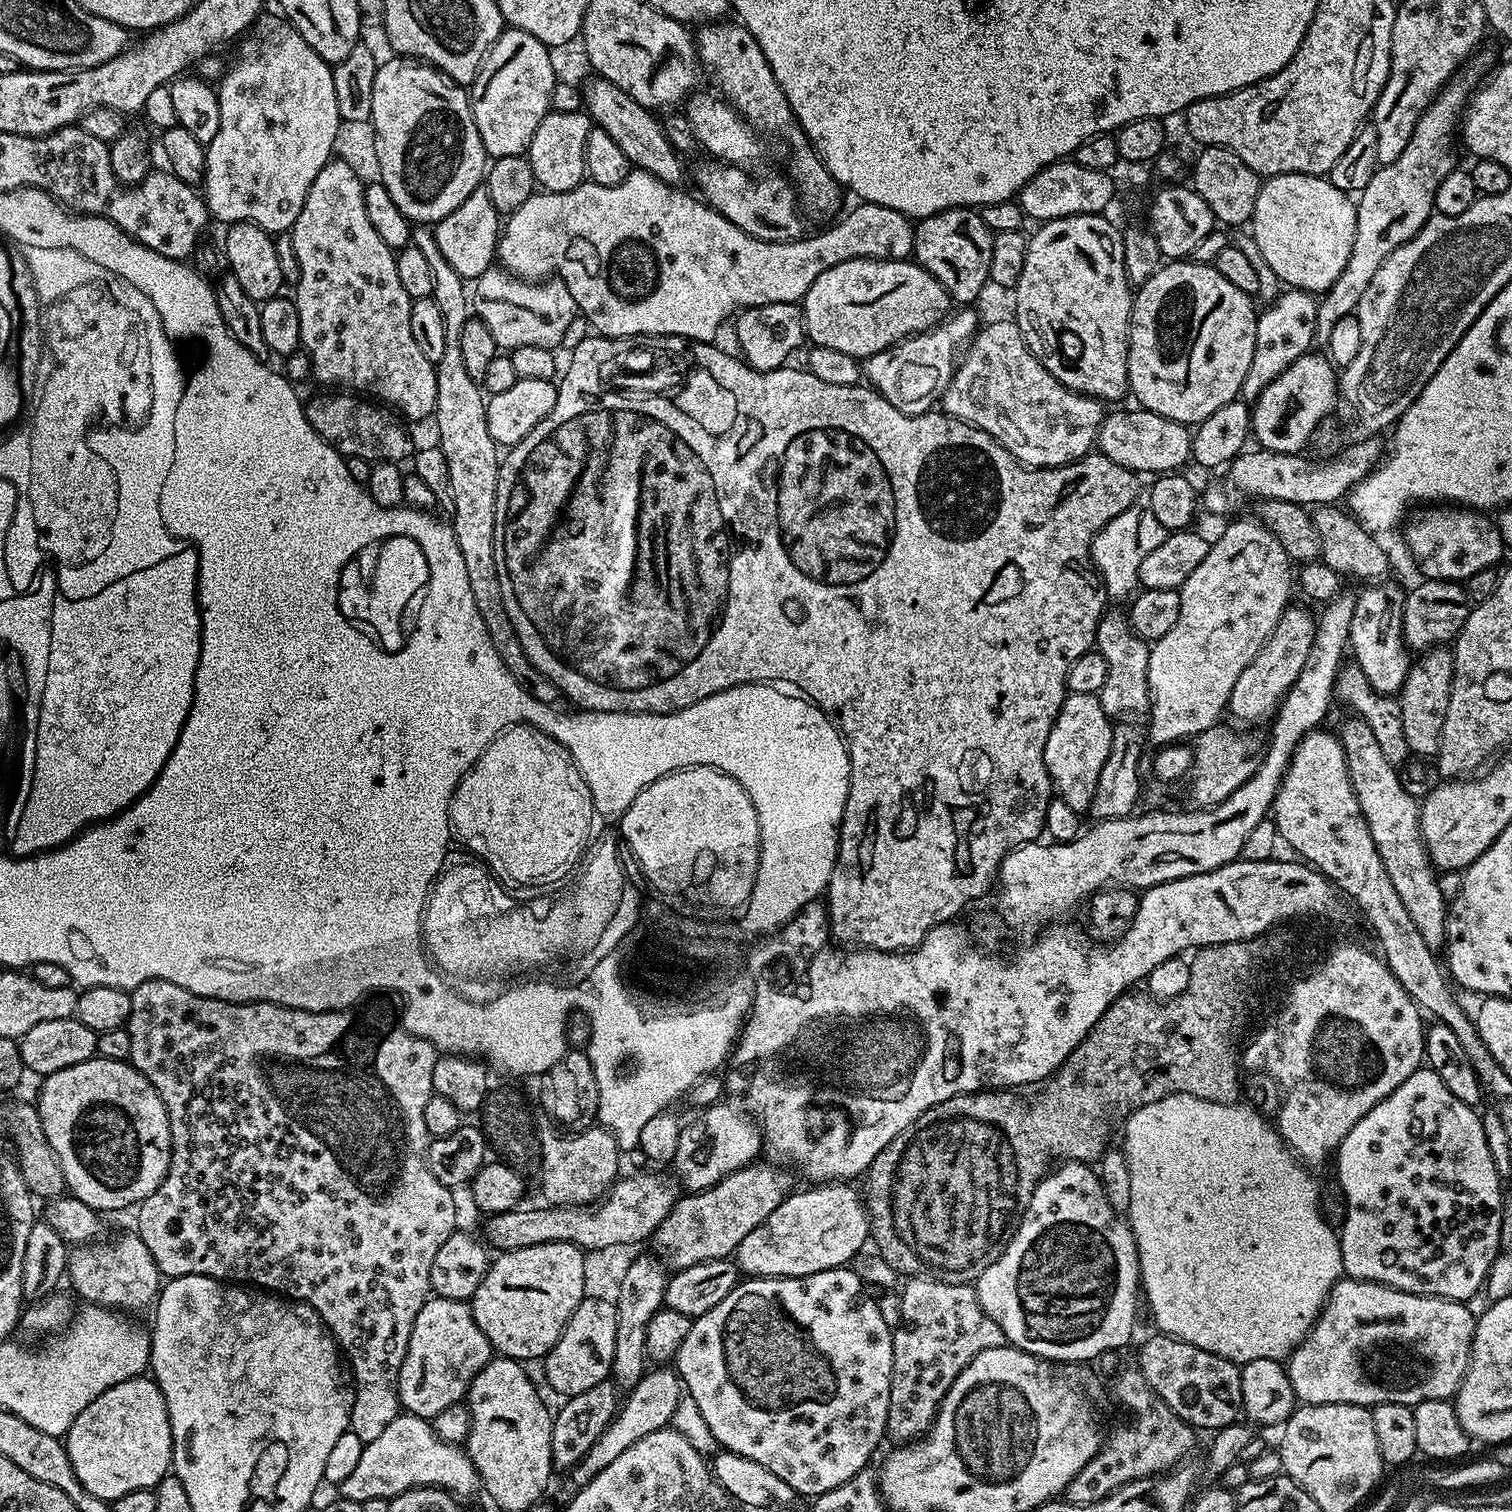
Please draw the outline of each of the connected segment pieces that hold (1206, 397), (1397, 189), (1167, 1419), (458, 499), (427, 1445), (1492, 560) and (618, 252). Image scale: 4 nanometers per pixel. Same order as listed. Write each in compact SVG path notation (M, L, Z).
M1188 258L1161 263L1156 273L1135 289L1132 298L1132 323L1128 325L1128 387L1131 395L1136 395L1136 400L1140 403L1137 405L1145 412L1177 420L1185 426L1195 426L1210 418L1210 414L1214 414L1218 406L1226 406L1226 402L1237 399L1242 382L1246 378L1246 370L1250 370L1250 358L1254 358L1258 308L1252 305L1252 300L1253 297L1249 293L1238 290L1238 286L1232 285L1227 278L1222 278L1222 274L1218 274L1212 264L1197 264Z
M1449 80L1432 99L1422 118L1418 118L1418 126L1414 126L1414 134L1410 134L1406 150L1402 150L1402 155L1394 158L1394 162L1377 168L1374 178L1370 178L1370 186L1359 193L1356 200L1354 250L1350 250L1350 262L1346 262L1346 270L1342 270L1342 274L1318 300L1317 345L1327 345L1330 330L1334 330L1334 322L1355 313L1362 293L1366 286L1370 286L1370 278L1374 278L1378 266L1386 262L1395 248L1414 238L1428 217L1433 215L1438 186L1442 178L1446 178L1446 174L1457 167L1456 148L1452 143L1455 140L1457 143L1458 125L1467 109L1473 88L1474 84L1468 80Z
M1139 1367L1122 1369L1112 1380L1112 1392L1117 1402L1128 1411L1128 1421L1118 1425L1109 1436L1107 1433L1094 1458L1090 1458L1090 1462L1086 1462L1086 1466L1082 1466L1082 1470L1078 1470L1064 1487L1062 1496L1069 1504L1098 1502L1130 1482L1170 1472L1189 1459L1188 1455L1196 1444L1197 1429L1178 1418L1178 1414L1154 1394Z
M413 227L410 244L422 250L426 262L430 262L430 274L434 274L431 297L438 302L438 310L442 310L442 326L446 326L446 350L442 358L435 361L438 398L434 421L436 432L440 435L438 446L442 454L446 454L446 466L450 466L450 486L454 498L450 523L458 538L458 550L462 550L462 562L466 562L466 575L470 577L476 615L486 622L486 634L490 634L492 648L498 650L498 658L514 682L518 682L518 686L522 686L530 698L538 698L538 702L559 709L563 705L560 703L566 700L564 693L558 690L547 672L540 671L522 650L514 622L510 622L506 602L502 600L502 568L494 558L494 526L498 523L496 491L502 460L499 455L496 457L498 445L490 438L490 430L486 426L488 405L485 393L477 380L466 374L466 365L462 363L462 326L470 319L470 292L458 270L454 270L454 266L450 266L450 262L446 262L442 256L442 250L438 250L436 233L431 227Z
M401 1414L374 1442L365 1444L362 1459L346 1482L338 1485L338 1492L343 1499L357 1502L370 1498L389 1501L411 1488L444 1488L457 1498L465 1498L479 1493L482 1485L474 1462L461 1445L442 1442L431 1423L421 1416Z
M1432 506L1429 512L1420 512L1416 517L1413 515L1407 521L1403 529L1404 536L1408 539L1408 548L1420 567L1420 576L1425 580L1450 580L1453 582L1466 582L1474 574L1482 570L1499 565L1499 560L1506 555L1506 549L1500 531L1491 519L1488 520L1483 511L1473 510L1463 506Z
M639 170L629 171L626 179L615 186L601 186L585 182L569 192L545 192L537 191L522 206L518 206L516 212L507 217L500 233L498 245L498 260L504 271L511 272L513 276L521 280L539 282L549 279L555 274L574 294L574 302L577 309L593 324L595 331L602 336L613 338L627 338L629 336L682 336L685 340L697 342L712 342L717 338L716 331L723 326L724 320L731 321L741 310L757 308L767 304L795 304L803 301L806 290L825 270L830 266L838 266L838 262L850 262L854 258L866 258L867 260L907 260L912 256L912 243L914 242L914 224L907 216L903 216L898 210L890 210L890 206L878 206L867 202L857 203L857 208L852 208L848 213L845 211L829 228L821 232L805 234L799 240L787 240L786 242L770 242L762 238L754 238L746 234L746 230L738 230L734 222L730 222L722 214L718 214L710 205L705 204L703 199L691 196L683 192L683 187L673 186L662 182L654 174Z

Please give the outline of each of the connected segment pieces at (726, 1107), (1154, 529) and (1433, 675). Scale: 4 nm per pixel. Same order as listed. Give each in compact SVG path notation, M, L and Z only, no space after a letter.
M717 1102L707 1110L699 1113L700 1117L696 1120L693 1128L685 1127L680 1133L678 1142L678 1150L674 1161L674 1176L681 1185L684 1184L689 1193L704 1192L707 1188L712 1188L722 1178L726 1178L730 1174L734 1174L740 1168L747 1168L749 1164L757 1159L756 1155L762 1152L762 1128L759 1123L756 1124L748 1116L743 1116L738 1109L732 1104L724 1104L725 1102Z
M1146 502L1132 504L1122 514L1118 514L1105 528L1092 539L1092 563L1100 574L1105 593L1116 600L1123 596L1131 597L1137 591L1140 579L1138 566L1150 550L1155 550L1164 541L1166 533L1162 522L1154 518L1154 510Z
M1433 646L1421 656L1424 657L1417 664L1415 661L1409 667L1406 682L1398 693L1402 729L1405 734L1406 746L1413 757L1436 758L1440 755L1442 722L1446 722L1446 706L1450 706L1453 653L1447 647Z

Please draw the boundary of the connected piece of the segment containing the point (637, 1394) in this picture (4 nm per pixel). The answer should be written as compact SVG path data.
M656 1366L653 1372L652 1369L645 1371L638 1386L634 1386L632 1391L623 1397L616 1415L612 1417L606 1430L580 1459L586 1466L586 1476L589 1476L590 1479L593 1480L603 1468L610 1466L610 1462L614 1462L614 1458L618 1458L618 1454L622 1454L622 1450L630 1450L630 1446L634 1446L634 1442L646 1438L646 1434L654 1434L671 1425L672 1415L682 1395L682 1380L681 1377L679 1380L668 1368L671 1367Z

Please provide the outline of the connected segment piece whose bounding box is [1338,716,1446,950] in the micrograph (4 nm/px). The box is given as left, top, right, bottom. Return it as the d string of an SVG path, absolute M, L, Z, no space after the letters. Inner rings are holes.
M1350 716L1346 722L1341 723L1338 735L1343 746L1343 752L1346 754L1348 773L1350 774L1351 784L1354 786L1356 797L1359 800L1359 808L1366 818L1367 825L1370 826L1371 836L1374 840L1374 846L1377 847L1378 854L1382 858L1382 864L1390 876L1394 889L1402 898L1402 903L1409 911L1410 918L1421 931L1422 938L1433 949L1439 949L1444 943L1444 922L1446 919L1446 896L1440 889L1440 884L1436 881L1438 875L1437 869L1433 867L1428 859L1428 849L1424 846L1424 835L1420 828L1420 809L1419 801L1415 799L1408 791L1404 790L1404 783L1399 771L1386 760L1384 753L1378 745L1372 728L1366 721L1359 716Z

